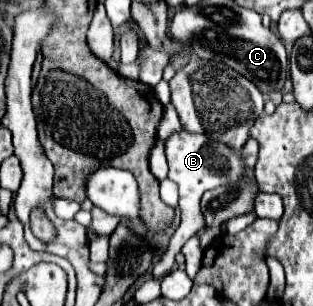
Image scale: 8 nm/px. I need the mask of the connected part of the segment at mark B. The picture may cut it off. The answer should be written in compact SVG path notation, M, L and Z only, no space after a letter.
M182 129L178 133L170 135L164 141L164 145L166 145L166 157L168 157L168 167L170 167L168 179L178 183L178 189L180 189L182 223L176 229L176 233L172 235L164 255L154 265L154 271L152 271L154 277L162 277L172 269L174 257L180 253L182 245L202 227L202 213L200 213L202 193L208 191L208 189L214 189L222 183L236 183L236 181L242 181L246 177L246 163L244 163L242 155L238 151L232 151L230 147L224 147L222 143L206 139L206 135L198 135L198 133L190 133L190 131Z

